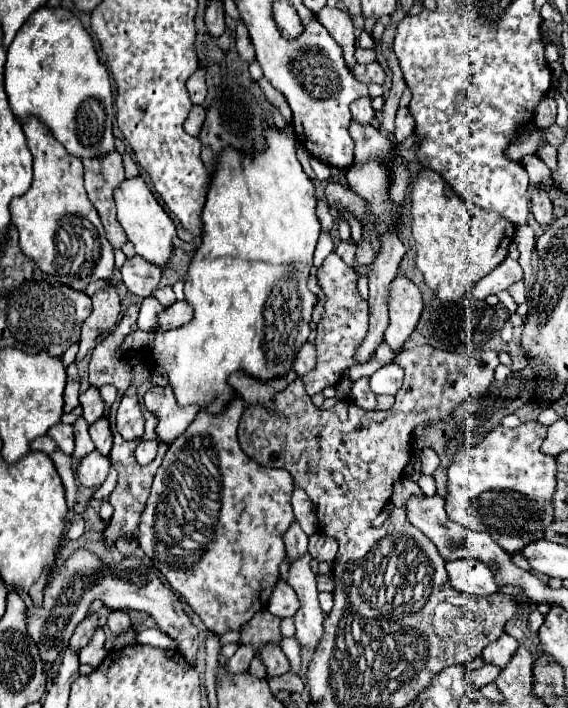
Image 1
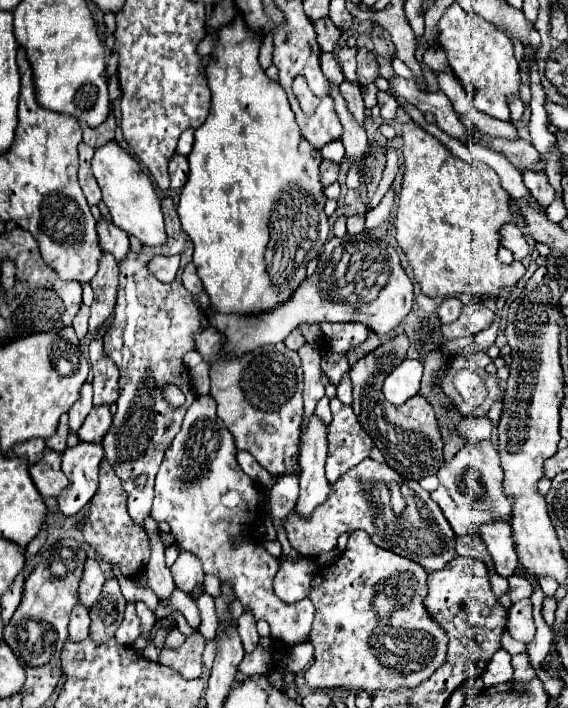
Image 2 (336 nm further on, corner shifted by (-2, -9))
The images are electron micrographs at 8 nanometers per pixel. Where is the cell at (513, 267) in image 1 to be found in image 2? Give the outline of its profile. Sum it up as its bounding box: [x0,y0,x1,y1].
[439,297,463,323]

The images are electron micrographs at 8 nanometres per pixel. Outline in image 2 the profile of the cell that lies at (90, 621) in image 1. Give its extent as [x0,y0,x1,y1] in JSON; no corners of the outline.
[79,559,105,609]

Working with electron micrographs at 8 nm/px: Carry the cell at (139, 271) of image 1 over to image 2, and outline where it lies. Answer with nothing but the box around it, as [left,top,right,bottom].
[97,219,129,263]

